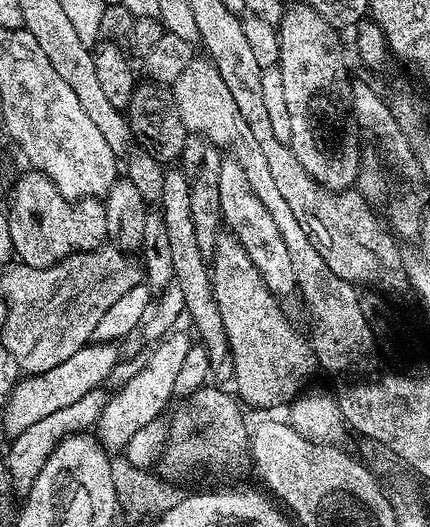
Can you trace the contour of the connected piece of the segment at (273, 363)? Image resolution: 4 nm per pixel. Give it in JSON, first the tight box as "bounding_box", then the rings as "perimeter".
{"bounding_box":[210,230,319,408],"perimeter":[[[227,230],[220,231],[216,238],[215,248],[210,256],[210,279],[233,361],[232,386],[236,388],[237,399],[252,408],[278,408],[289,405],[293,398],[301,393],[305,387],[303,384],[318,370],[319,361],[311,341],[302,337],[289,324],[278,306],[279,299],[262,281],[258,268],[250,261],[250,256],[243,250],[236,236]]]}

